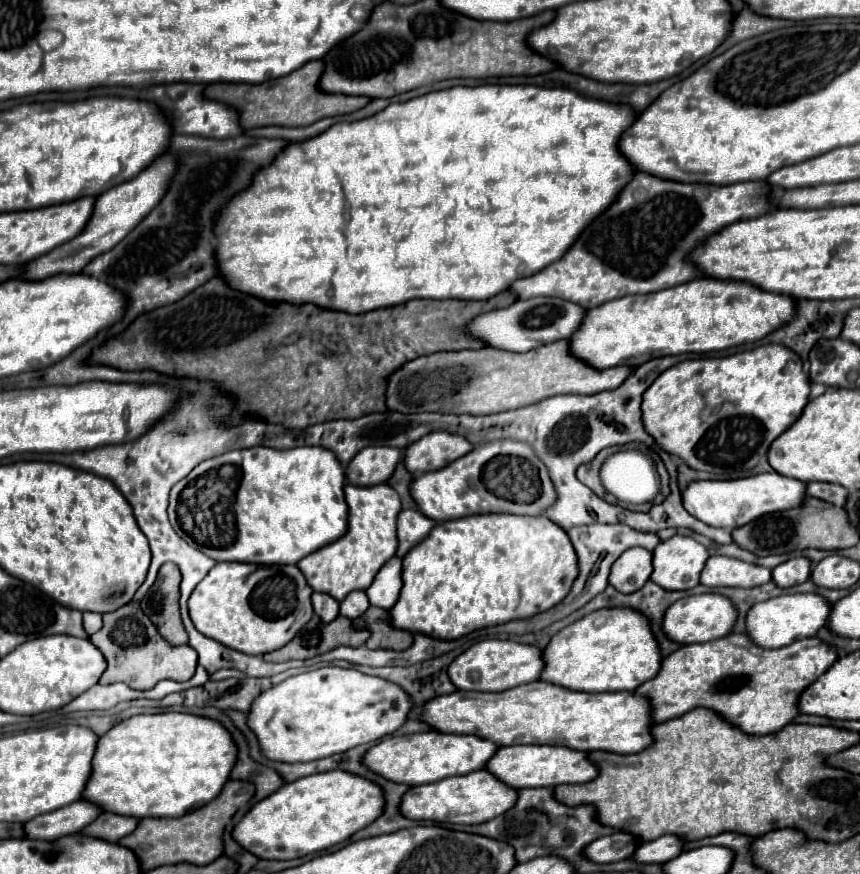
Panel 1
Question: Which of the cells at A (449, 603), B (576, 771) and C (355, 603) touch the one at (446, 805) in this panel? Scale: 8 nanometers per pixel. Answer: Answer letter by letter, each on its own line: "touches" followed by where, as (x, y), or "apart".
A: apart
B: touches (500, 779)
C: apart

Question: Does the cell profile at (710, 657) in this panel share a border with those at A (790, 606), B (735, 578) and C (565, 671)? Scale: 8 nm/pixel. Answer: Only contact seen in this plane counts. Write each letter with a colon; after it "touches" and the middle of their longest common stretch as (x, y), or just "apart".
A: touches (776, 647)
B: apart
C: touches (652, 677)

